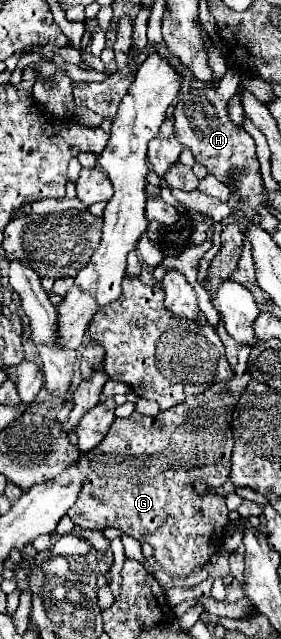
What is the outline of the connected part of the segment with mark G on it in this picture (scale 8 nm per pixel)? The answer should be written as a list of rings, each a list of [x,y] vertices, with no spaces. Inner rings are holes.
[[[221,320],[217,334],[225,344],[227,358],[233,366],[233,372],[237,374],[233,380],[221,384],[217,382],[203,394],[187,398],[181,406],[161,412],[159,416],[143,416],[139,412],[133,412],[129,418],[115,418],[107,436],[103,438],[103,444],[95,446],[77,460],[77,466],[81,468],[79,472],[85,476],[85,480],[77,496],[77,504],[69,508],[69,518],[81,528],[119,528],[127,536],[151,544],[155,550],[153,558],[175,578],[187,578],[195,568],[205,566],[209,558],[221,548],[223,534],[229,524],[229,510],[219,488],[231,472],[231,412],[239,402],[239,394],[251,380],[251,372],[247,366],[251,350],[237,348],[238,344],[233,342],[233,338],[229,338]],[[195,480],[203,480],[209,490],[199,494],[193,488]]]

